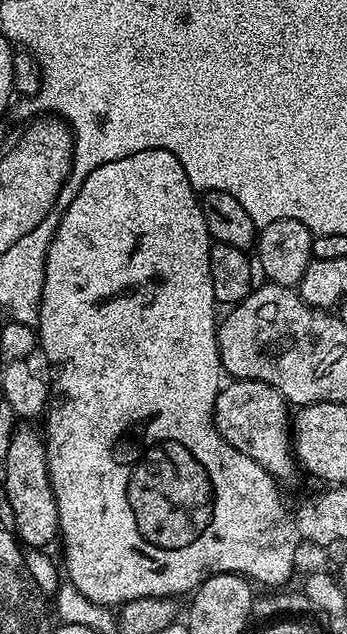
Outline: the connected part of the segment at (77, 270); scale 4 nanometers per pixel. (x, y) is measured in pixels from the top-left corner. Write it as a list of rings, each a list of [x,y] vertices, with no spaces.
[[[150,149],[130,153],[130,157],[122,157],[118,161],[110,161],[106,165],[98,165],[98,169],[94,169],[94,173],[90,173],[85,177],[82,181],[82,189],[78,189],[74,201],[70,201],[68,208],[61,214],[60,224],[57,225],[52,243],[49,245],[48,255],[45,257],[44,287],[41,290],[38,320],[38,347],[41,352],[44,350],[45,357],[56,366],[56,385],[54,381],[54,394],[51,396],[50,406],[46,411],[46,418],[48,417],[46,446],[48,448],[50,485],[54,489],[54,501],[58,505],[58,521],[60,522],[58,539],[61,544],[64,542],[64,563],[62,559],[62,567],[66,572],[67,582],[76,587],[82,593],[82,597],[86,597],[91,603],[99,603],[102,607],[112,609],[119,604],[129,603],[142,597],[181,597],[180,595],[184,594],[187,596],[189,593],[195,592],[196,588],[211,575],[243,575],[245,579],[253,584],[265,583],[268,586],[265,588],[280,589],[287,584],[284,582],[291,577],[292,570],[296,567],[296,543],[298,544],[298,539],[294,534],[293,524],[290,522],[289,508],[284,508],[284,503],[280,500],[280,491],[276,488],[279,487],[277,480],[273,479],[272,474],[266,469],[262,469],[262,465],[258,465],[258,461],[254,461],[246,453],[238,453],[238,449],[234,449],[234,445],[226,445],[226,441],[220,436],[216,426],[212,424],[214,405],[222,386],[222,378],[220,379],[222,368],[220,366],[220,350],[216,344],[216,329],[218,326],[216,310],[218,310],[218,304],[214,297],[214,285],[210,281],[209,246],[210,236],[206,225],[206,217],[200,208],[198,192],[186,177],[186,169],[182,169],[182,165],[178,161],[178,157],[174,157],[174,153],[162,149]]]

